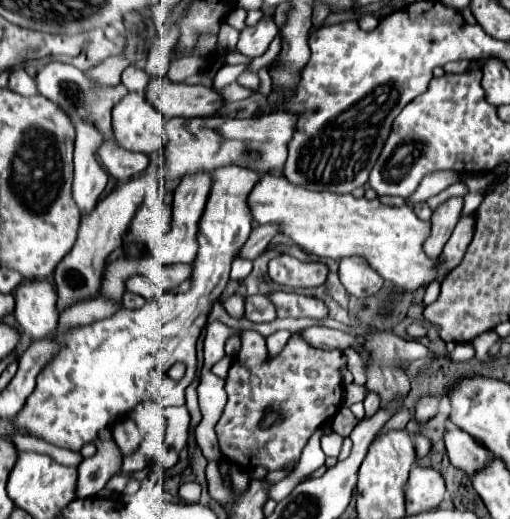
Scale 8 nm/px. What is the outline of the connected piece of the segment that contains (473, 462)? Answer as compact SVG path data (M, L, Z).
M449 425L449 431L445 433L445 447L449 453L451 463L465 471L467 475L475 475L477 471L485 469L491 463L491 451L477 443L469 433L465 433L459 427Z

